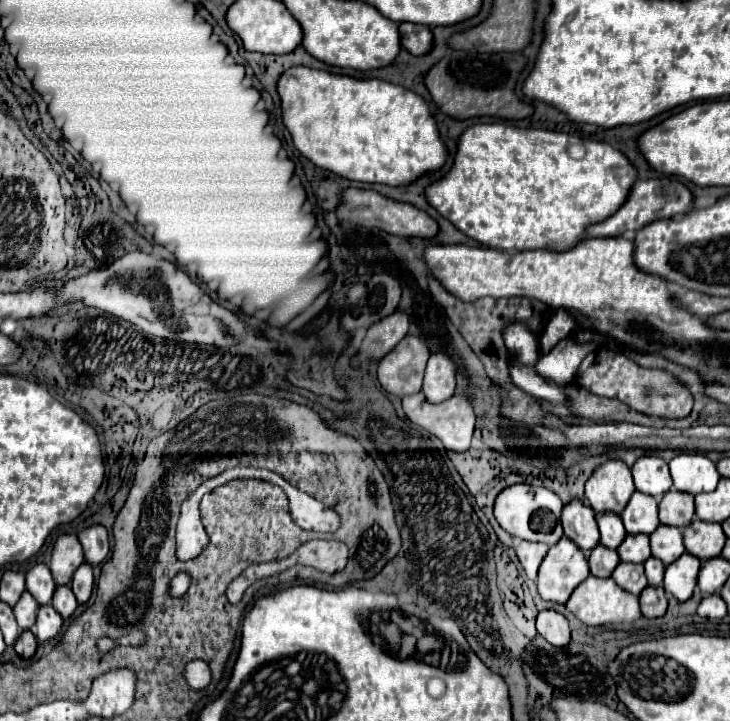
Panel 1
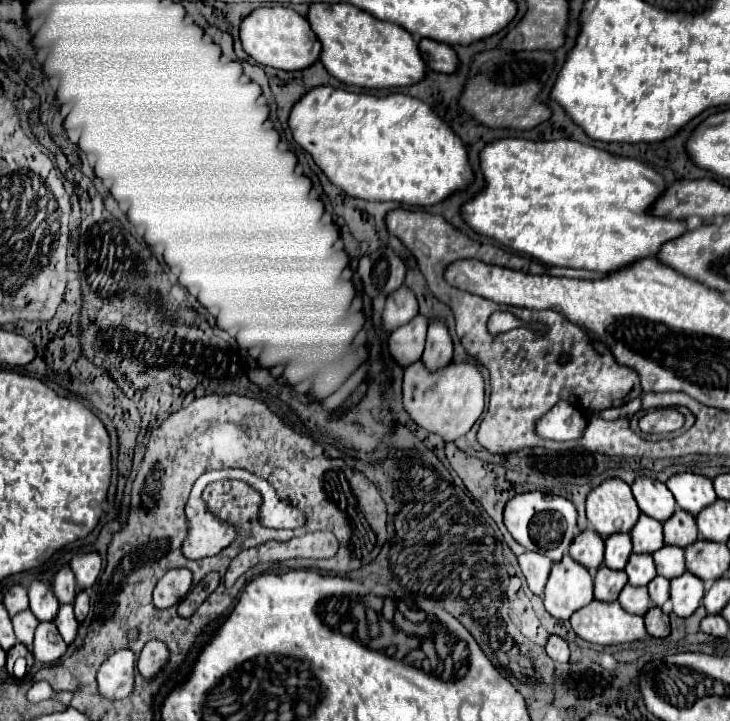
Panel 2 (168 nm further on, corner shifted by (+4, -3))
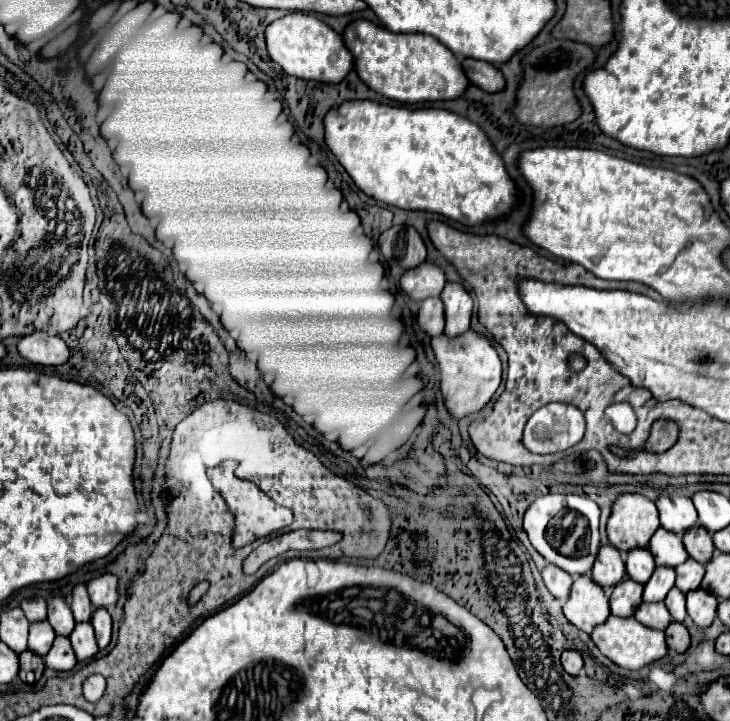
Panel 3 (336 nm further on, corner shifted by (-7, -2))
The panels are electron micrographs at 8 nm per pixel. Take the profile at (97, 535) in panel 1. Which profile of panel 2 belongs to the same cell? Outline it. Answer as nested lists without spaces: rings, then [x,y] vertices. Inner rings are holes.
[[[79,552],[79,554],[75,554],[73,560],[71,560],[71,568],[75,572],[79,590],[93,586],[93,582],[97,580],[97,576],[101,572],[99,552]]]

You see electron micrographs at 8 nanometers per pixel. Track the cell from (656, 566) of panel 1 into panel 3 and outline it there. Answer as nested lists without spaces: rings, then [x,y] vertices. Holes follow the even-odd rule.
[[[674,587],[668,593],[668,597],[664,599],[664,603],[666,603],[672,619],[678,623],[684,623],[684,619],[686,619],[686,597],[684,597],[684,593],[680,593],[680,589]]]

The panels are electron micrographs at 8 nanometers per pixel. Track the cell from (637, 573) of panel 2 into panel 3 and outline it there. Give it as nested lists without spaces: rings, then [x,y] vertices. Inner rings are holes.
[[[656,567],[652,579],[644,585],[644,603],[658,603],[664,601],[668,591],[674,587],[676,573],[668,567]]]

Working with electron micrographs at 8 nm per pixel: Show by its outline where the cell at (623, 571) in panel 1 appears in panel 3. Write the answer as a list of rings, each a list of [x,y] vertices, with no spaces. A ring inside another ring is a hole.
[[[642,603],[634,617],[642,625],[646,625],[650,629],[658,629],[658,631],[664,631],[672,623],[672,617],[664,603]]]

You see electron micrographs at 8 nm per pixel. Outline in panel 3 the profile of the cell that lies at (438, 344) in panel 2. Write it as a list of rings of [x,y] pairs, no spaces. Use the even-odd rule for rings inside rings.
[[[446,283],[440,293],[446,307],[446,335],[460,335],[470,329],[472,317],[472,297],[462,283]]]

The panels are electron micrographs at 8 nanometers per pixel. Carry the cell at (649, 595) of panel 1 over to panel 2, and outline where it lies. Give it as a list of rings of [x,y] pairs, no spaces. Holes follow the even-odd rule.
[[[651,606],[651,610],[643,616],[645,618],[645,626],[647,632],[655,638],[663,638],[669,634],[669,616],[665,612],[661,612],[661,608]]]

